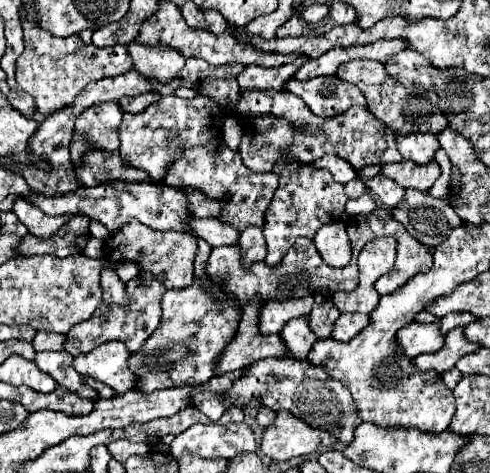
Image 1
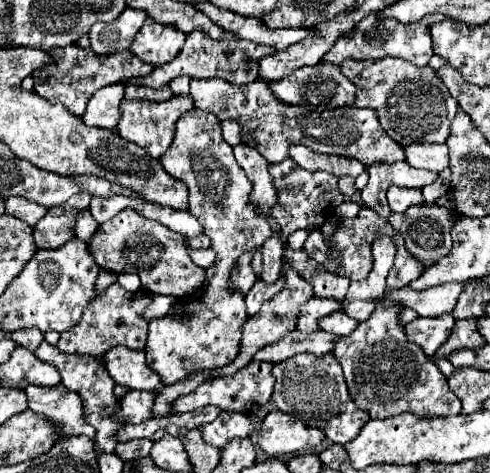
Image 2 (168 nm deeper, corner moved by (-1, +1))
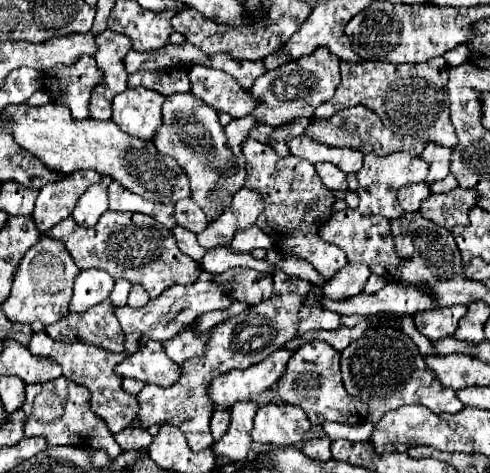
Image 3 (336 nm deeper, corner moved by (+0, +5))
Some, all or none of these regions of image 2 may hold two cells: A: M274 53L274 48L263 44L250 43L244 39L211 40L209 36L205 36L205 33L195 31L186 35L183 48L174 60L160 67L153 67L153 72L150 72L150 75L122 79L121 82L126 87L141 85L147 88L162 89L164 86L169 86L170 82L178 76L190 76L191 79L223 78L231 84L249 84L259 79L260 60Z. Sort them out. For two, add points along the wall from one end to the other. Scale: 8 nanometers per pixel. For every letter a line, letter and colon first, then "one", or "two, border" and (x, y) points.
A: one

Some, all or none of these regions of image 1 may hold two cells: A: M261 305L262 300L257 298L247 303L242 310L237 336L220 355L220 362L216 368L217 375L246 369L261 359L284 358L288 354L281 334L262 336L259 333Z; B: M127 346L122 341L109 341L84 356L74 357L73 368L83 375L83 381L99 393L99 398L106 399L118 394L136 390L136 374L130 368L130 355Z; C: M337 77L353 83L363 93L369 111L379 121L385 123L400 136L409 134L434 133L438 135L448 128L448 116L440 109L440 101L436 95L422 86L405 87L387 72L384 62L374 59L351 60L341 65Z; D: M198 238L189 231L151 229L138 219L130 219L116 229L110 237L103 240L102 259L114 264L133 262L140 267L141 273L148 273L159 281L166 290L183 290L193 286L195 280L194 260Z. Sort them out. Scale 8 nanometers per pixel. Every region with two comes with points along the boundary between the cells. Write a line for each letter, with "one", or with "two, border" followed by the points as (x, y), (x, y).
A: one
B: two, border (83, 375), (92, 376), (108, 384), (117, 394)
C: one
D: one

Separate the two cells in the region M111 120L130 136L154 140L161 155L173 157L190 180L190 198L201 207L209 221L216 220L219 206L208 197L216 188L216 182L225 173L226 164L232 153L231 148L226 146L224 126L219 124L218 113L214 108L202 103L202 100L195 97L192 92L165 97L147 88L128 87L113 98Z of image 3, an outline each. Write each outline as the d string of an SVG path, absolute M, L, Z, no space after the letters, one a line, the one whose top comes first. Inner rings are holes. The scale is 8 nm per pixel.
M128 87L113 98L111 120L130 136L154 140L161 128L165 100L165 96L153 90Z
M176 93L166 96L162 106L162 124L157 130L154 144L161 155L171 156L179 166L185 170L190 180L191 195L201 210L205 212L209 221L216 220L219 206L211 202L208 197L216 188L216 182L225 173L226 164L232 157L231 148L226 146L224 126L219 124L218 113L214 108L202 103L189 93Z

